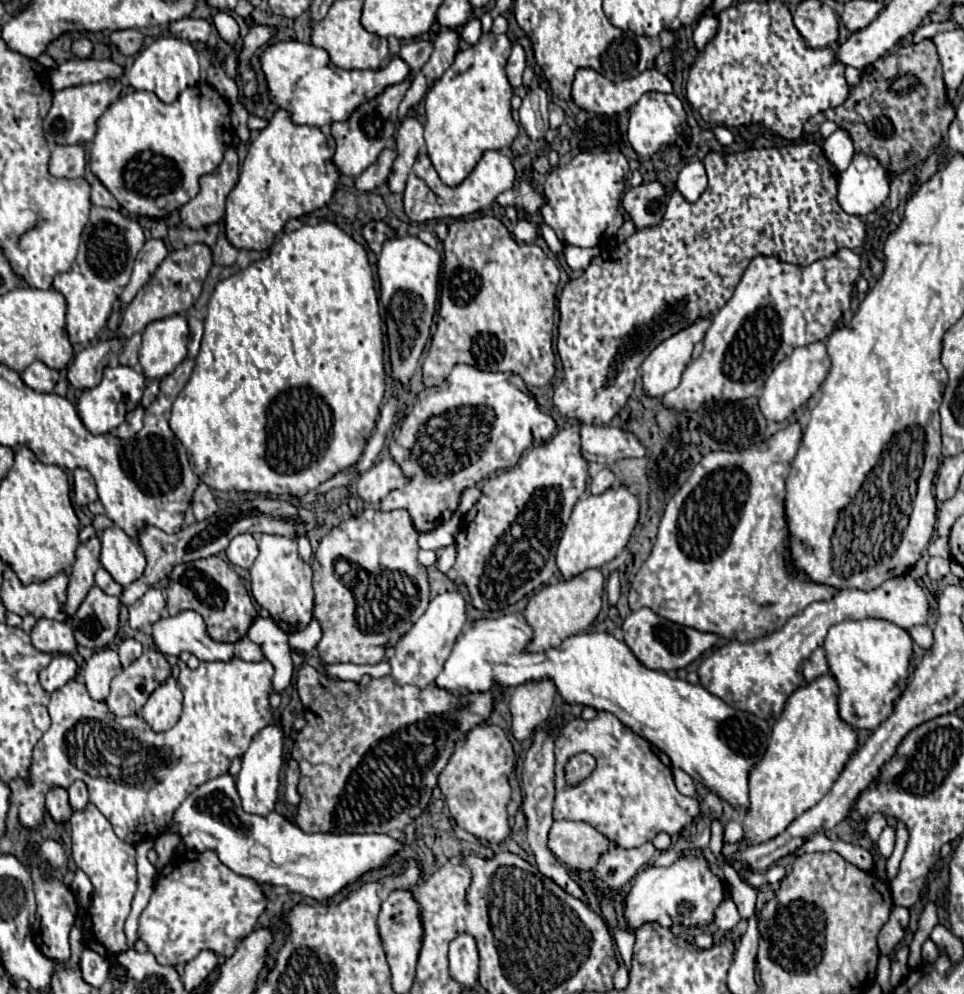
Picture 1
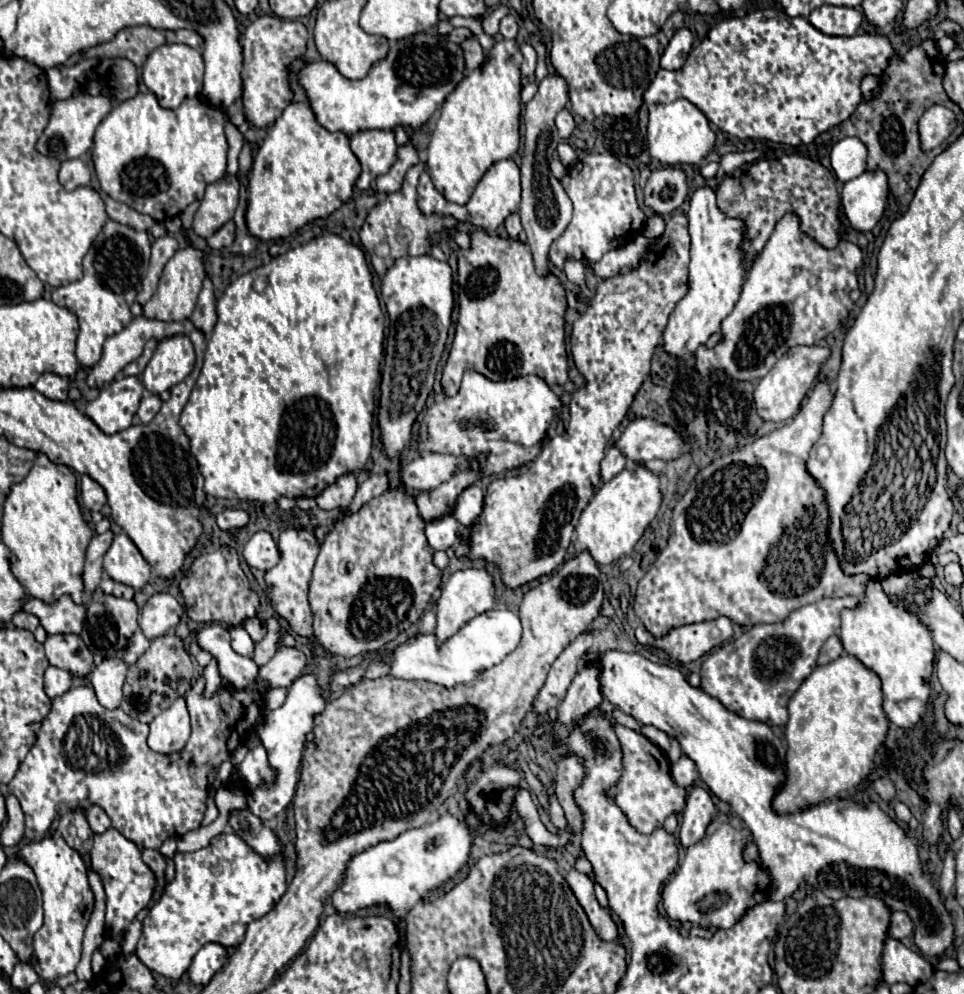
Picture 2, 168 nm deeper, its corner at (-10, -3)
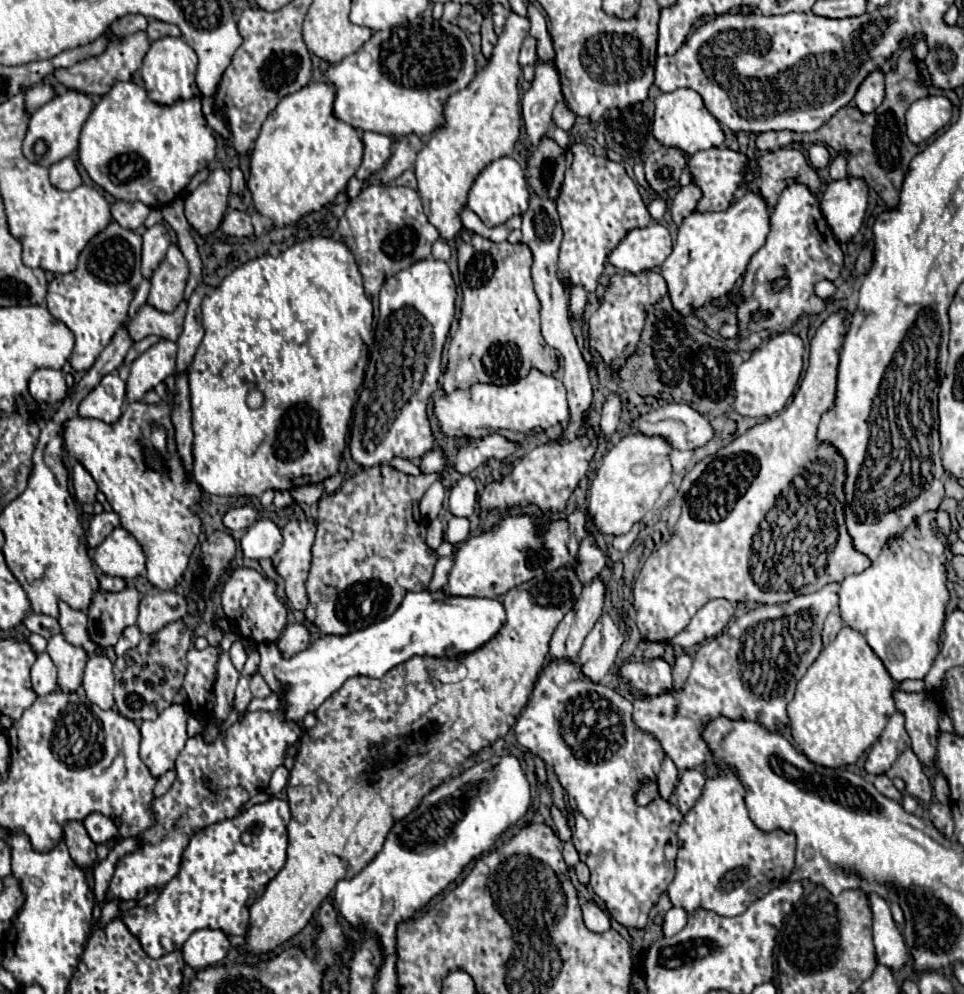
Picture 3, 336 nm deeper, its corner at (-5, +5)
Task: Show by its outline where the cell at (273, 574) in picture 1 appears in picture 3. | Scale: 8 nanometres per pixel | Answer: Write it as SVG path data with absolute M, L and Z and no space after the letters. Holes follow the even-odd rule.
M289 520L283 528L283 546L273 556L277 572L285 580L285 592L295 610L307 608L305 580L311 564L311 546L315 538L315 524Z

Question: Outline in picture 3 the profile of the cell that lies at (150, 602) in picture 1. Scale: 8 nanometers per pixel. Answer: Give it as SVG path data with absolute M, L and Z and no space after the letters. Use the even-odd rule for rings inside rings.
M165 590L153 592L141 598L137 626L143 634L153 634L165 628L173 620L181 620L187 614L187 600L185 596Z

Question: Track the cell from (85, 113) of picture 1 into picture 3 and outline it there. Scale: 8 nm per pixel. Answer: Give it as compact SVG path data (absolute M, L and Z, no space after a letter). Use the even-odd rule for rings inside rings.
M67 90L59 96L55 96L53 100L49 100L29 120L29 130L23 140L23 156L29 162L41 164L41 166L51 166L51 164L67 158L71 152L77 150L79 132L81 132L81 126L85 124L87 116L91 114L91 108L93 108L93 102L89 100L89 96L83 96L81 92L75 92L75 90ZM37 140L43 140L47 144L47 152L41 158L33 152L33 146Z

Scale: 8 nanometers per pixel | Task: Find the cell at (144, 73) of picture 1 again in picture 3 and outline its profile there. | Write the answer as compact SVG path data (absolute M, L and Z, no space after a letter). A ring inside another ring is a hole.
M161 38L151 42L151 48L141 66L141 76L149 100L161 106L169 106L177 100L189 100L193 96L199 96L199 88L195 84L195 70L197 54L183 38Z

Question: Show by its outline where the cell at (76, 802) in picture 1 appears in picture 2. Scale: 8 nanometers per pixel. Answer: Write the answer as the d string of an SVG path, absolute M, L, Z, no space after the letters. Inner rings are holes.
M96 804L86 808L86 818L88 818L88 824L90 824L90 828L94 832L104 832L104 830L110 828L110 820L108 820L106 812L100 806L96 806Z

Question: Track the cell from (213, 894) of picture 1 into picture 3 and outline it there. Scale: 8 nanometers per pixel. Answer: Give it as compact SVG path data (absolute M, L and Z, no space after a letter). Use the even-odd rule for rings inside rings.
M271 798L263 804L253 804L239 816L211 824L193 834L189 846L181 858L179 874L161 890L157 902L149 908L131 908L123 912L123 922L139 938L143 950L151 958L159 958L167 952L181 950L185 940L201 928L219 928L225 934L243 936L249 928L249 908L263 894L267 880L275 876L287 858L287 824L291 820L289 804L281 798Z

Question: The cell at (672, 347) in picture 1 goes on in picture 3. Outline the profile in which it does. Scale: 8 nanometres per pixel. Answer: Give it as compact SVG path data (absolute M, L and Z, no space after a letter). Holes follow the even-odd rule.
M747 190L727 212L693 212L685 218L679 226L673 252L661 266L675 310L691 314L703 304L715 300L715 296L733 290L737 280L745 274L751 256L765 244L769 230L769 206L755 190Z

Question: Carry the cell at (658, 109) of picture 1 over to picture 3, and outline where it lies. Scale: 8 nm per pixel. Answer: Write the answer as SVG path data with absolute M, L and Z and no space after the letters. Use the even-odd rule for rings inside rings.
M679 88L667 94L659 94L655 100L655 120L653 120L653 136L665 146L675 146L685 154L695 154L699 150L707 150L713 146L721 146L725 134L717 118L705 108L701 96L691 88Z

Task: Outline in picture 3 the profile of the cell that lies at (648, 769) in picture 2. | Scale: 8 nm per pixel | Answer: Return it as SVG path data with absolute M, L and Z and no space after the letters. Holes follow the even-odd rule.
M643 782L641 790L637 792L637 802L639 804L649 804L657 796L657 784L655 782Z

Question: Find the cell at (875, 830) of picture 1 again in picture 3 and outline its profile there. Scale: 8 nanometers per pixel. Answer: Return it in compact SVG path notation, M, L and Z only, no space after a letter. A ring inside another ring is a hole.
M843 626L821 650L803 680L799 680L795 700L787 706L793 738L801 752L815 764L827 768L855 764L881 736L889 716L895 712L893 692L907 688L923 692L923 680L895 682L863 634L851 626Z

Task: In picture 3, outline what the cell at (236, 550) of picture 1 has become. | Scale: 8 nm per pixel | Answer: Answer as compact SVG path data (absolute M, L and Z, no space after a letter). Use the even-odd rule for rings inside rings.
M261 518L257 524L249 526L241 538L241 548L247 558L271 558L283 544L281 530L267 518Z

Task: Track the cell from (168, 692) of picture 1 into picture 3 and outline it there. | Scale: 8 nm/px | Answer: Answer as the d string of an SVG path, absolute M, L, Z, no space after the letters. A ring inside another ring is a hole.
M173 704L157 720L141 724L141 760L149 772L159 778L175 766L175 758L187 740L187 710Z

